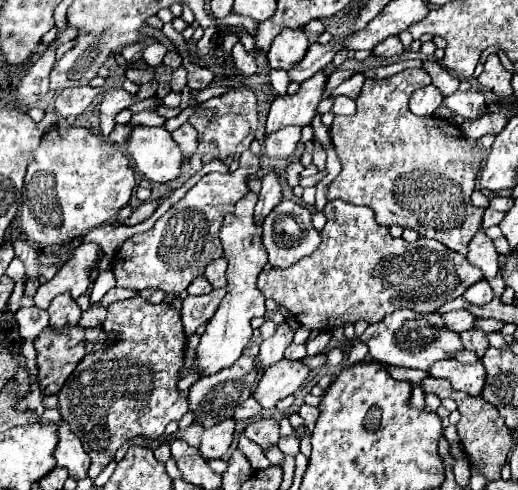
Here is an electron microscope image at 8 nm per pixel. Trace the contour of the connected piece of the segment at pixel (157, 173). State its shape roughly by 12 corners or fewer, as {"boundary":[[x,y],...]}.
{"boundary":[[134,128],[128,148],[140,174],[166,184],[182,152],[166,128]]}

